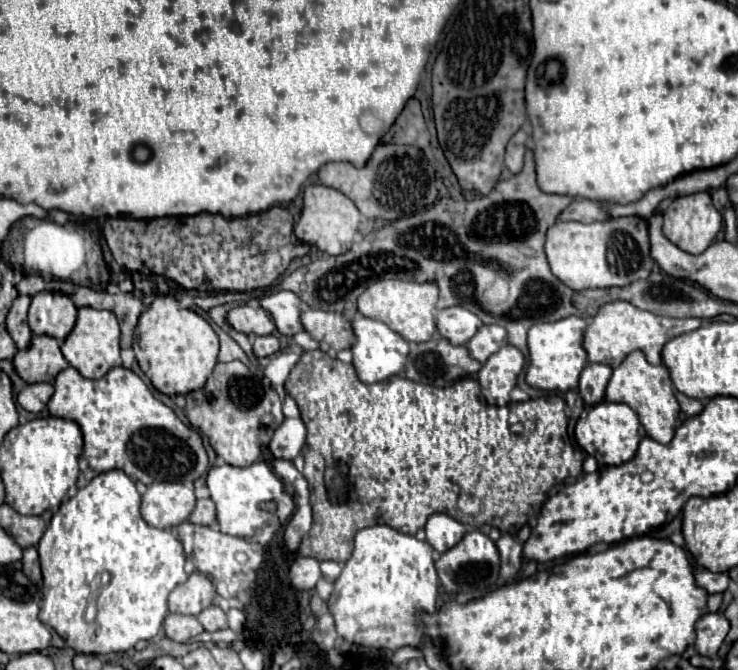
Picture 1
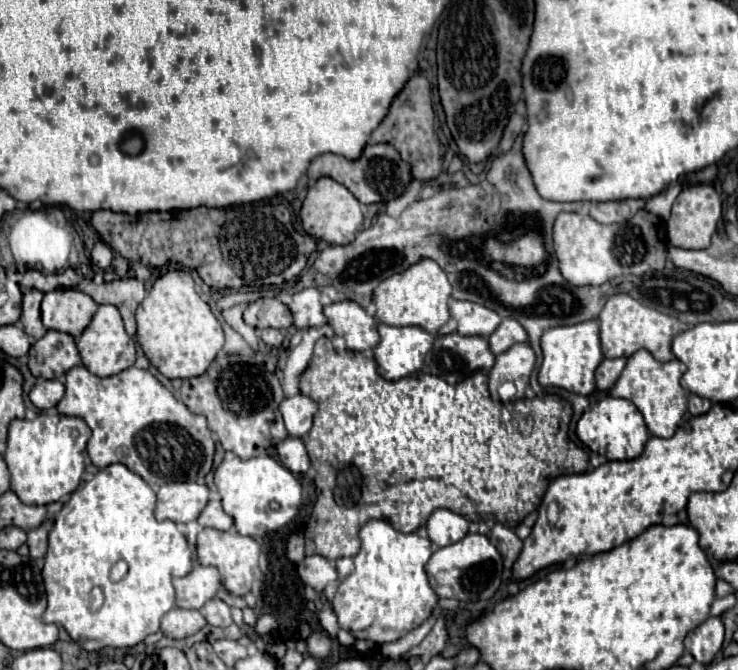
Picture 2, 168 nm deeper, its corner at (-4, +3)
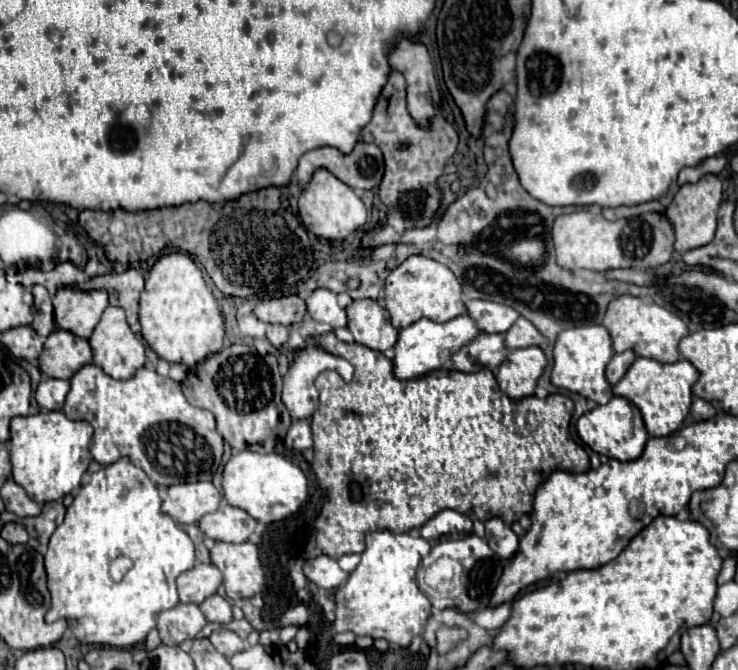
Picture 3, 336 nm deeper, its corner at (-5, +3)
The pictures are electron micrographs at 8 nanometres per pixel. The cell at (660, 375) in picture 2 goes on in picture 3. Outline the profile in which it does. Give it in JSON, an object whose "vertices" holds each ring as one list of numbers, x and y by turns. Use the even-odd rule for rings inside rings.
{"vertices":[[637,358,625,376,613,386,613,394,631,400,641,410,649,436,669,436,681,428,685,416,689,414,693,400,691,386,697,382,697,378,699,372,687,360,665,364,653,358]]}

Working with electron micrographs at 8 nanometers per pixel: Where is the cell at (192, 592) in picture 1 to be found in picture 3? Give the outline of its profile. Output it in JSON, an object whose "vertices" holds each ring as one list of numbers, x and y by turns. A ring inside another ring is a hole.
{"vertices":[[195,564,177,578,179,600,183,604,201,604,221,586,221,572,213,564]]}

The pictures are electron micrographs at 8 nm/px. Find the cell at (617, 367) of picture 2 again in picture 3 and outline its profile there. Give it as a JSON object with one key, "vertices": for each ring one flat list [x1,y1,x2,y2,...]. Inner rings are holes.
{"vertices":[[631,350,621,352,621,354,615,354,611,358,611,362,607,364,607,370,605,370,607,382,609,384,617,384,623,378,623,374,627,372,627,368,633,364,633,360,635,360,635,352,631,352]]}

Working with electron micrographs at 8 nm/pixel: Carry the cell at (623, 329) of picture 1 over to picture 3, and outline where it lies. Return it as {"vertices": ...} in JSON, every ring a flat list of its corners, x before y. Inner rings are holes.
{"vertices":[[629,294,617,296,615,300,609,302,603,318,603,326,609,330,613,340,613,350,617,354,625,350,635,350,637,356,653,358,659,362,677,362,679,360,677,344,683,336,687,336,687,326,679,316,667,312,657,304,651,304,643,298,635,298]]}

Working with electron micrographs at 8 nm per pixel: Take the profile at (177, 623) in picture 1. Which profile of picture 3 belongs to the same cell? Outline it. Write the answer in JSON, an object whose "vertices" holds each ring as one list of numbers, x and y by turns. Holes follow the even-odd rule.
{"vertices":[[177,604,175,608,165,610,165,612,159,614,157,630,159,630,163,640,167,640,167,632,169,632,171,626,185,632,189,638,195,638,207,623,215,622,209,622,201,614,201,608,197,604]]}

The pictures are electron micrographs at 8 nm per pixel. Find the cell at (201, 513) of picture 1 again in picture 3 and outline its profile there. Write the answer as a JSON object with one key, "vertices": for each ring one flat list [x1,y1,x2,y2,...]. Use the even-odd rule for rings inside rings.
{"vertices":[[225,502,215,512,205,514,199,520,199,528,205,536,209,536,211,540,223,540,223,542,249,540,255,526,257,522,251,520,247,512,243,512,241,508,229,506]]}

